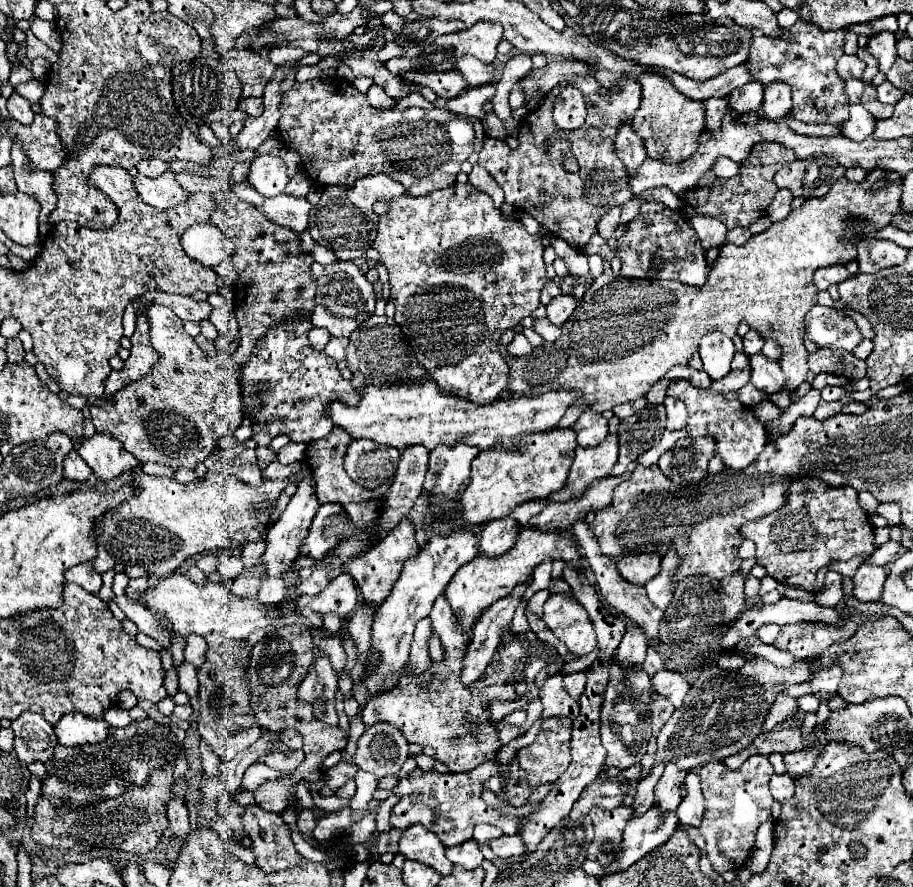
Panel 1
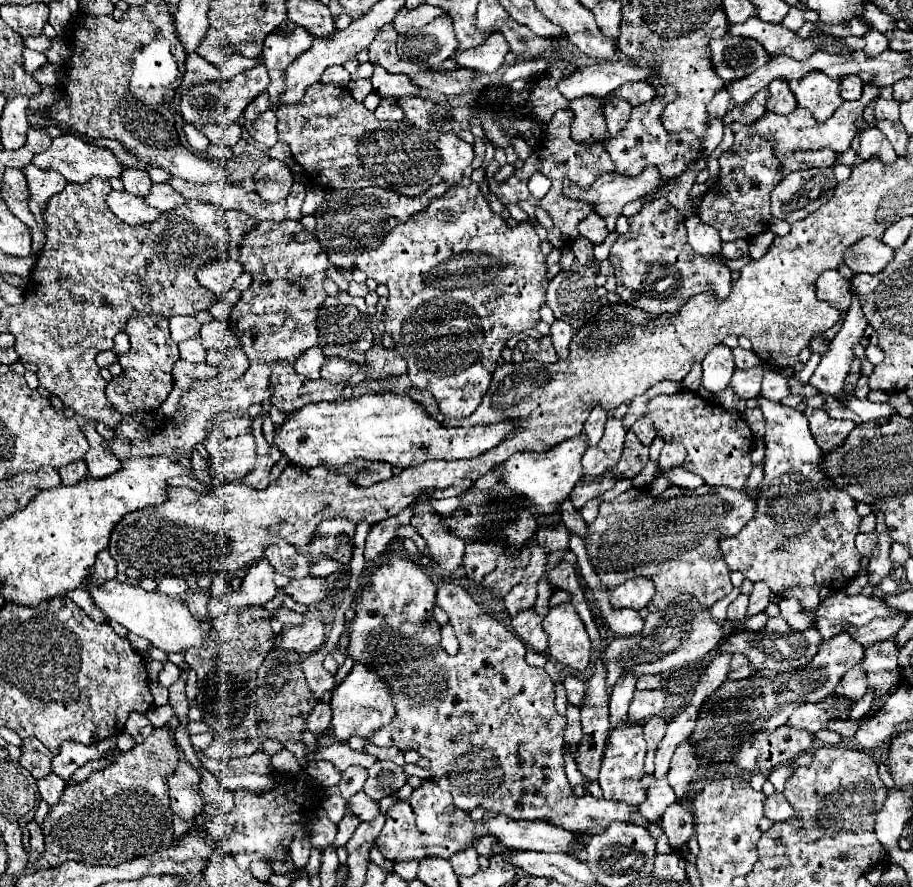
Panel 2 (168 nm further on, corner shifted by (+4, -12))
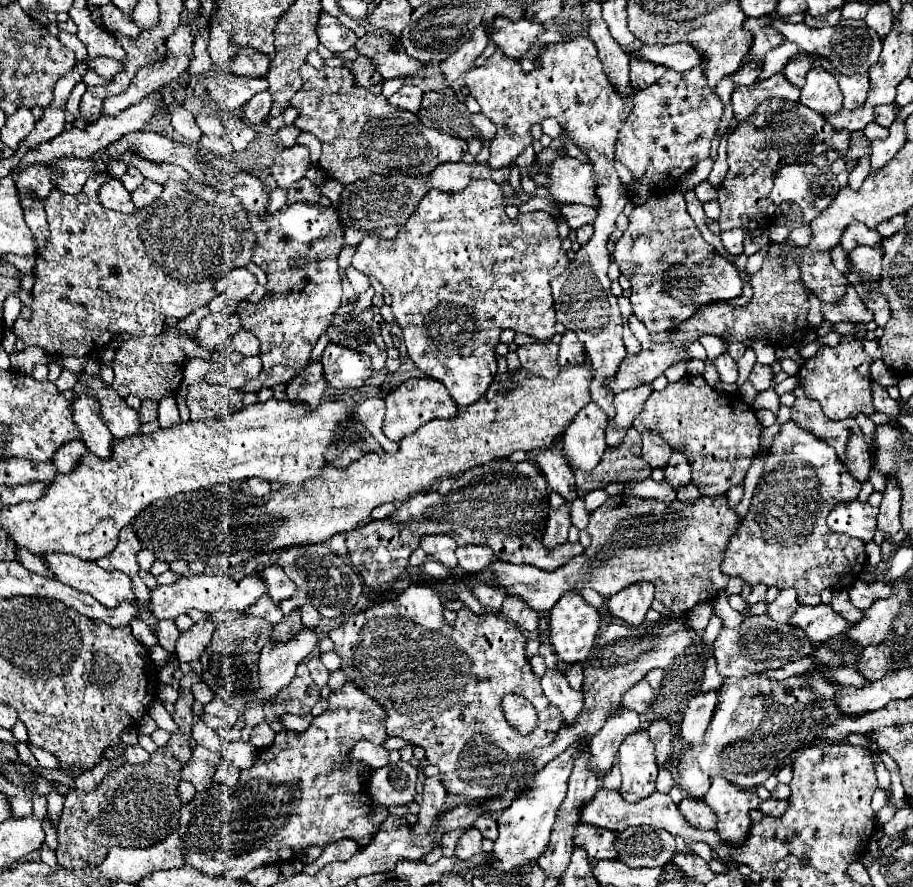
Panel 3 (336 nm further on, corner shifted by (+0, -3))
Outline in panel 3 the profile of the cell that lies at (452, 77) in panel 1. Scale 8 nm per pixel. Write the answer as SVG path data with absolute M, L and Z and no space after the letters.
M358 57L356 61L348 63L346 67L354 73L356 83L362 85L362 87L372 87L372 85L378 85L378 83L384 81L384 79L380 77L380 73L378 73L374 61L370 61L370 59L366 59L366 57Z

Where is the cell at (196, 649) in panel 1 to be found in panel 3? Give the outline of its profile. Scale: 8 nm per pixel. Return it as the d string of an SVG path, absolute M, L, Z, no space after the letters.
M196 683L196 685L192 685L192 695L194 695L194 699L196 699L196 701L200 701L202 705L204 705L204 703L208 703L208 701L212 701L210 689L208 689L204 683Z

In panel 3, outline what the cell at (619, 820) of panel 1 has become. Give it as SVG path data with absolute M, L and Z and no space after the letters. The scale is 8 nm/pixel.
M624 829L616 835L614 849L618 853L618 861L628 867L662 867L672 861L676 851L674 837L662 829Z

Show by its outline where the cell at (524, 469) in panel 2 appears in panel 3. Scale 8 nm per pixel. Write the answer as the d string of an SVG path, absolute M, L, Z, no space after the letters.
M588 403L574 417L574 423L570 423L560 439L562 455L568 459L572 471L592 471L598 465L606 449L606 425L608 417L594 403Z

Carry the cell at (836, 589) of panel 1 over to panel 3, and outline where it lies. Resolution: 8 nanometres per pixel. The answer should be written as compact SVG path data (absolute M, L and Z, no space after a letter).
M782 589L776 597L774 603L768 605L768 615L774 617L778 623L788 623L790 617L796 613L798 609L798 595L794 589Z

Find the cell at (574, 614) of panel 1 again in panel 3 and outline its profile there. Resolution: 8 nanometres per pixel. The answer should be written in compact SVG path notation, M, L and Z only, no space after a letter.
M570 591L562 595L562 599L558 599L558 603L550 609L550 627L552 627L552 647L558 659L566 663L582 663L588 659L594 647L600 627L600 615L576 591Z

